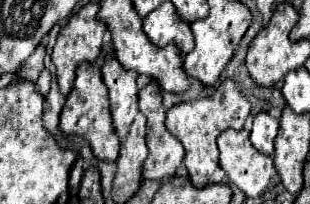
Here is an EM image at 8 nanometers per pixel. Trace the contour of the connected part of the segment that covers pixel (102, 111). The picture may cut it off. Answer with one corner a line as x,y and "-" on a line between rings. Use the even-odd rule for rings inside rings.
81,63
77,67
77,77
71,93
67,95
67,103
61,111
61,123
59,129
63,133
75,133
89,141
93,155
103,161
115,161
119,157
119,137
111,123
111,111
109,111
109,95
107,87
101,79
101,73
91,63

